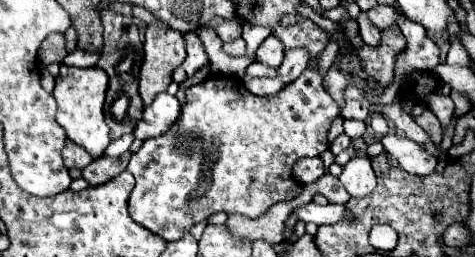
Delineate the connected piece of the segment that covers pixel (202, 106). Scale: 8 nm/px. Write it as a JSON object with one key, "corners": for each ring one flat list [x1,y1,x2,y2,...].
{"corners":[[330,39,330,45,320,57,320,73,306,69,296,81,282,91,258,97,252,95,244,83,236,77,208,77,186,91,186,103,180,109,176,123,160,137,146,139,142,149,132,153,128,171,136,179,136,187,128,199,130,217,164,237,164,241,178,241,192,225,210,217,216,211,240,213,246,217,262,215,270,205,284,201,284,197,296,189,292,165,300,157,316,157,328,149,328,129,338,117,338,103,324,91,322,77,334,63,338,45]]}

